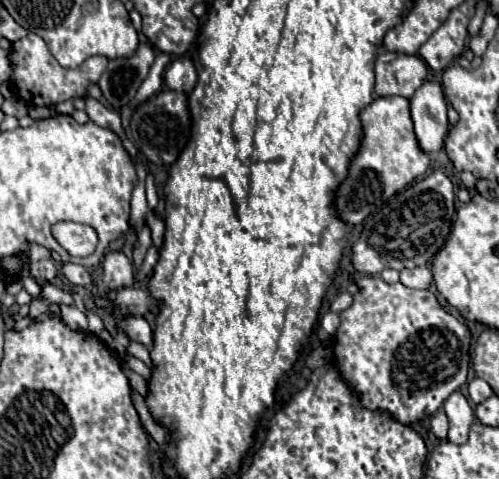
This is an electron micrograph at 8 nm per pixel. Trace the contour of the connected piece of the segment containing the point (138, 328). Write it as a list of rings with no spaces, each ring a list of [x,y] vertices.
[[[131,316],[131,318],[125,318],[117,324],[117,328],[125,330],[131,336],[131,340],[143,342],[145,346],[151,346],[151,342],[153,342],[153,330],[144,317]]]

